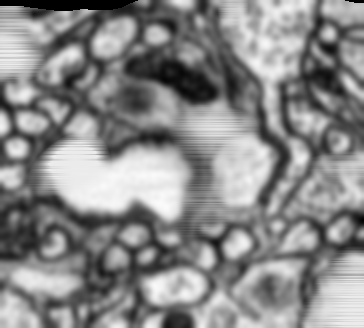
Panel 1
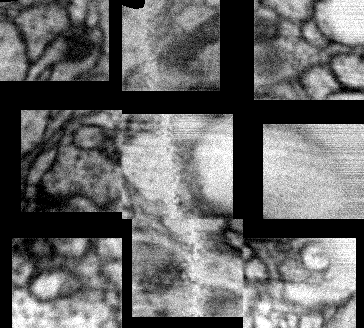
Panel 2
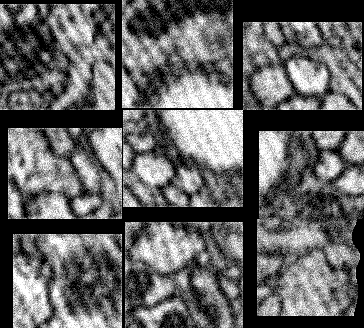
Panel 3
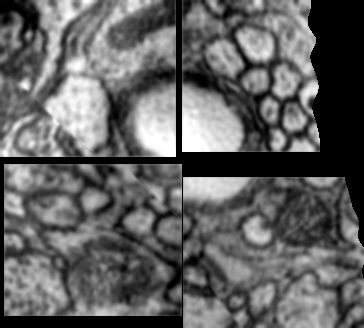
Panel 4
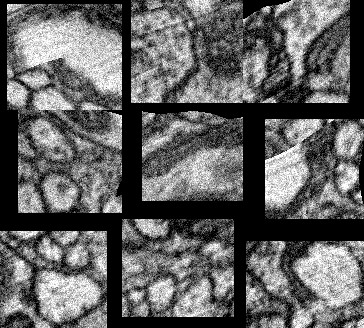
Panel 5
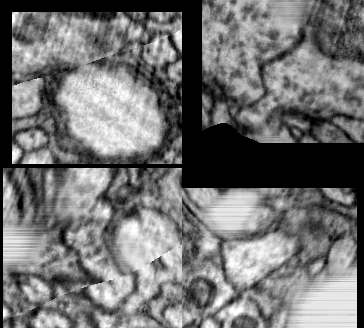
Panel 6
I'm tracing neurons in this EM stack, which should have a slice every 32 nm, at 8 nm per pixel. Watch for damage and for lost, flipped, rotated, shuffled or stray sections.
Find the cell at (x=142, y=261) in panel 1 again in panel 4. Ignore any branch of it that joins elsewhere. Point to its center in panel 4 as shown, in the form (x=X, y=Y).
(x=191, y=275)

